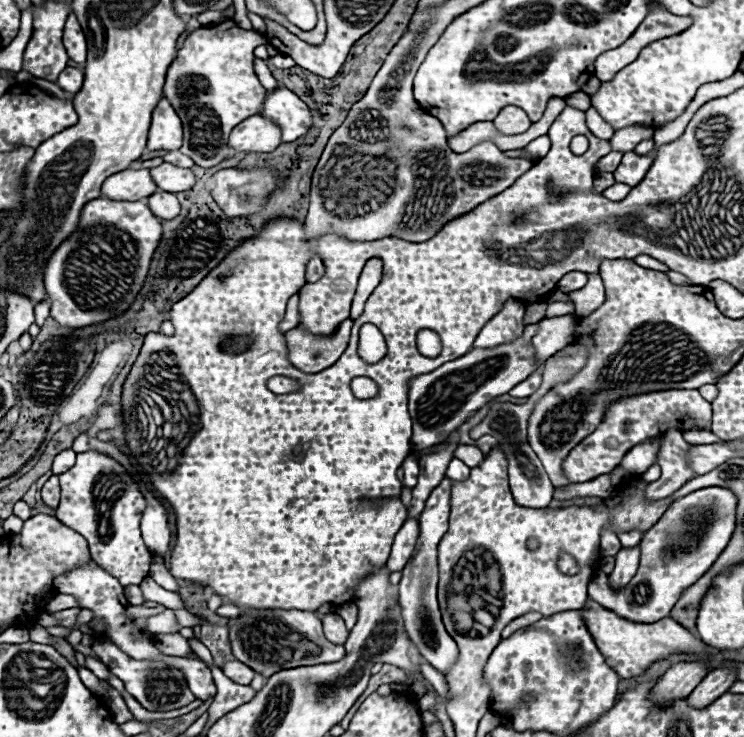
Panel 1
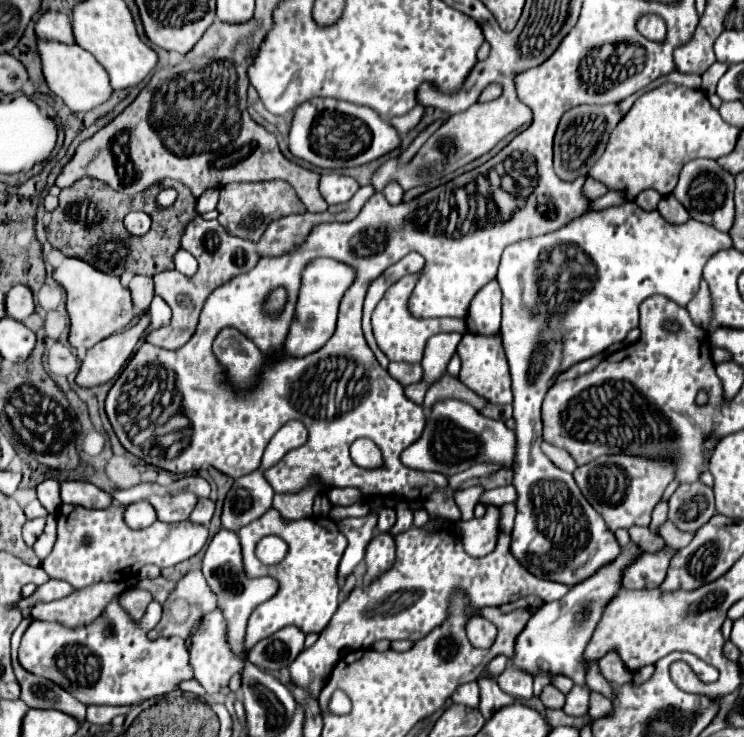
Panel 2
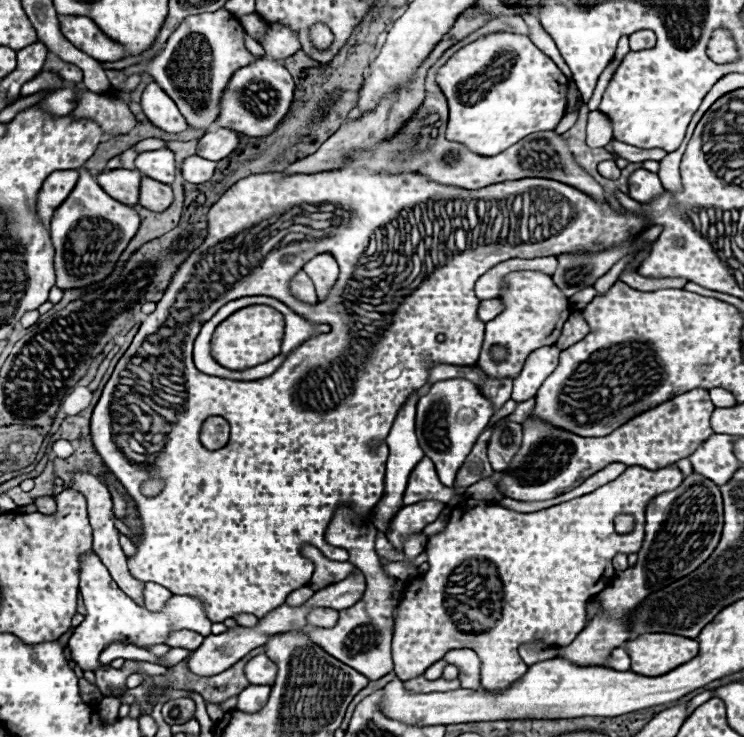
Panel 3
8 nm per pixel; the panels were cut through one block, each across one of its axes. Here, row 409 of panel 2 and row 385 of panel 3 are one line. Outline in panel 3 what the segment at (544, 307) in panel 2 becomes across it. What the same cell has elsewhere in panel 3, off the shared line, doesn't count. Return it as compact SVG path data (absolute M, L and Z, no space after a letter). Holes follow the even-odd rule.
M542 346L540 350L534 350L526 358L522 372L514 380L512 400L526 402L526 400L534 398L538 388L542 386L542 382L558 366L558 356L560 356L560 348L556 348L556 346Z

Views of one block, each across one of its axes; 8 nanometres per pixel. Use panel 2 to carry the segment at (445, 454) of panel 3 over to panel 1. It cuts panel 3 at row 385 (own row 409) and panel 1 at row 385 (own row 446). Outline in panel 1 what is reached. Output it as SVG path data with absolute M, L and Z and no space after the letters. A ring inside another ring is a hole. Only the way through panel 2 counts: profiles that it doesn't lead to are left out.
M538 324L526 325L524 334L518 340L514 338L514 342L506 342L506 346L494 346L488 350L474 348L462 358L446 362L434 372L420 374L410 380L408 410L414 422L414 450L426 450L444 442L448 434L452 434L460 424L464 424L468 414L476 412L486 402L508 394L516 384L520 384L532 372L544 366L544 362L536 360L534 346L530 344L531 338L536 335L530 331L530 327L538 327Z

